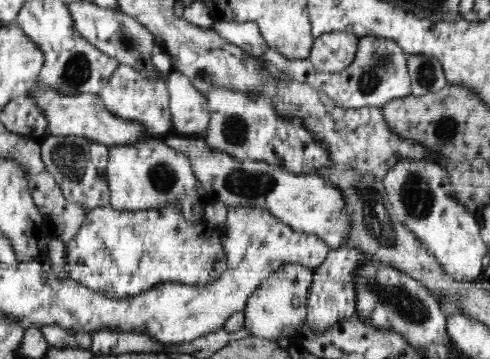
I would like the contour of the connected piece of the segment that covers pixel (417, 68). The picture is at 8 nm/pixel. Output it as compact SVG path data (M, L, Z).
M410 54L407 56L407 67L411 76L411 94L416 101L439 92L447 85L442 65L435 58Z

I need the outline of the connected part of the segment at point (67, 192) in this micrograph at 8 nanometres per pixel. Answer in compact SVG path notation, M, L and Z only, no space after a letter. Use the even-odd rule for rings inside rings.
M47 134L39 140L41 159L44 161L46 172L54 178L58 187L62 189L64 197L70 202L84 205L86 210L110 204L110 189L106 176L99 173L96 165L91 161L89 140L79 136L52 136Z

